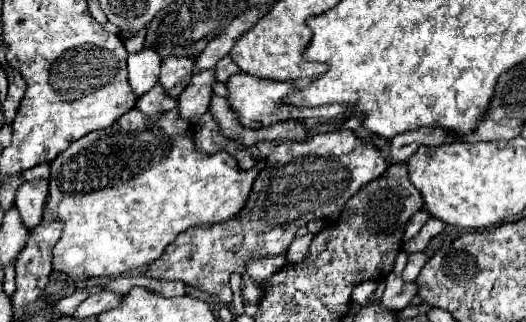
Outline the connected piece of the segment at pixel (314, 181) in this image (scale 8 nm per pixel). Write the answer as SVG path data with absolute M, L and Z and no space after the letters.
M206 112L198 122L198 134L194 140L200 150L206 150L204 140L210 140L210 154L226 150L234 154L244 170L252 168L258 160L266 160L268 166L256 178L250 200L240 214L218 224L204 224L182 232L168 246L168 250L164 250L164 256L148 266L144 276L158 280L182 280L188 286L216 294L224 304L232 302L230 276L244 274L246 262L252 256L276 256L286 252L300 226L306 226L310 220L328 218L334 212L342 212L348 198L352 198L364 184L378 178L388 168L388 162L380 150L374 144L366 144L356 138L352 130L324 132L304 142L260 142L250 146L256 150L244 150L246 146L240 146L236 140L230 140L220 132L218 122L210 112Z

